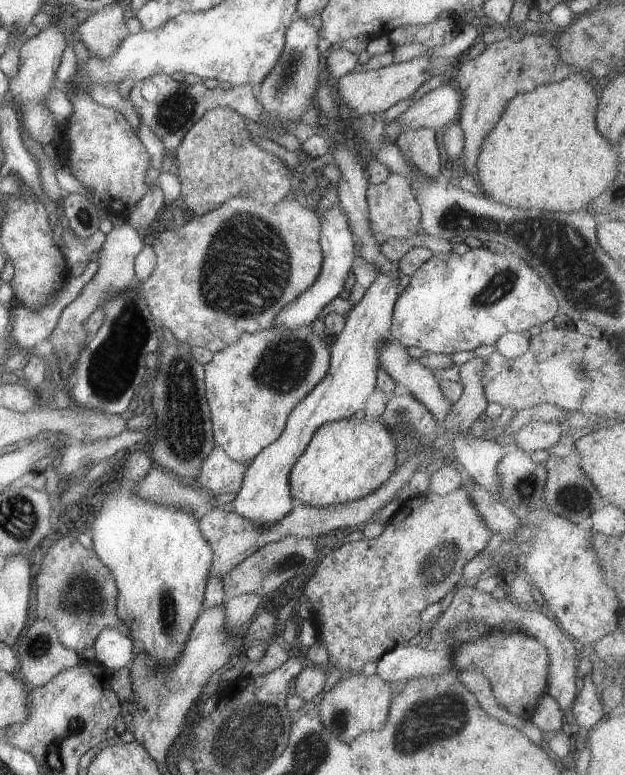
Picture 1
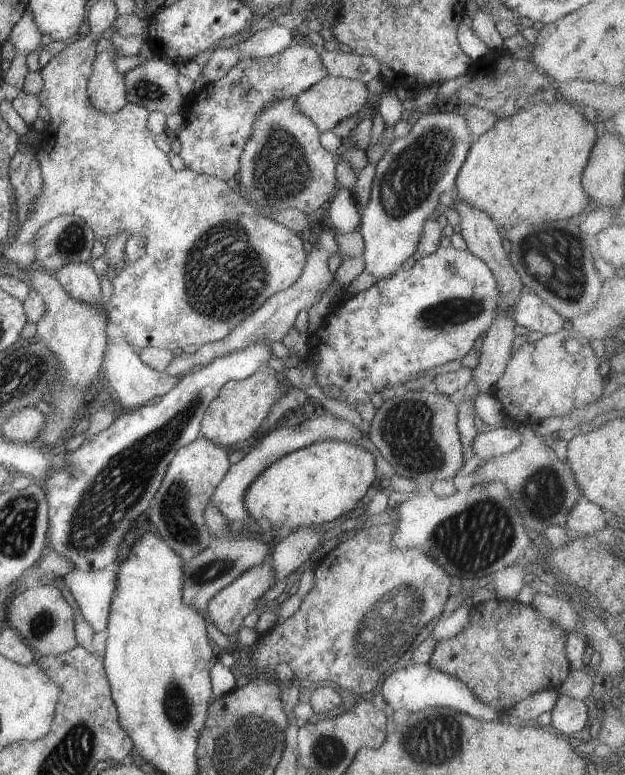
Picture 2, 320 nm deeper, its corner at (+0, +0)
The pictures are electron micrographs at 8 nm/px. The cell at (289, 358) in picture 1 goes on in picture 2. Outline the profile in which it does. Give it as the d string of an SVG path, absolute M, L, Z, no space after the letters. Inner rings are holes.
M266 365L254 371L245 379L225 382L213 401L207 406L200 423L200 437L204 437L212 444L220 444L221 448L237 444L237 442L252 442L253 434L261 426L274 403L278 402L289 385L284 378Z

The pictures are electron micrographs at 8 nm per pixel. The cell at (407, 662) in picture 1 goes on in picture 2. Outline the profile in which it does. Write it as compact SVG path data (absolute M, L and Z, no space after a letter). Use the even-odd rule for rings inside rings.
M410 664L402 669L396 670L389 674L381 684L381 696L385 703L393 709L396 714L407 712L417 712L423 708L446 707L455 710L460 714L477 718L481 721L498 720L497 714L501 713L497 709L493 709L481 703L481 700L474 696L465 684L445 674L439 670L429 668L429 664Z

